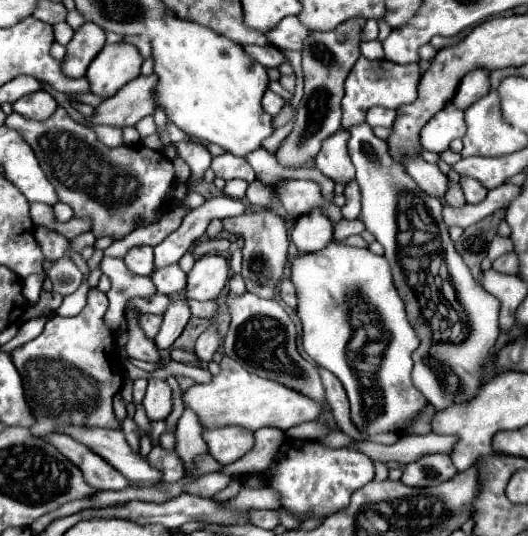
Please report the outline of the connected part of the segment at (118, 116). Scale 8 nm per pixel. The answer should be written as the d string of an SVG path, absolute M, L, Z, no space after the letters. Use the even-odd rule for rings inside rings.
M137 76L127 86L123 86L115 96L103 100L95 114L89 118L95 126L113 126L113 128L125 128L135 126L141 118L155 112L155 100L153 100L153 88L155 88L157 76Z

